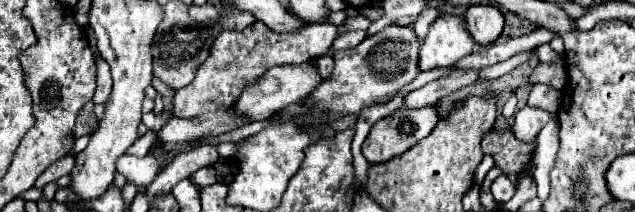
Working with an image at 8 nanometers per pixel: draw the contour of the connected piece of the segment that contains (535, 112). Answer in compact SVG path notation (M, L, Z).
M522 108L520 112L516 112L514 116L514 128L512 128L512 134L520 140L520 142L534 142L538 132L546 126L546 122L552 118L546 116L546 112L542 112L540 108Z

